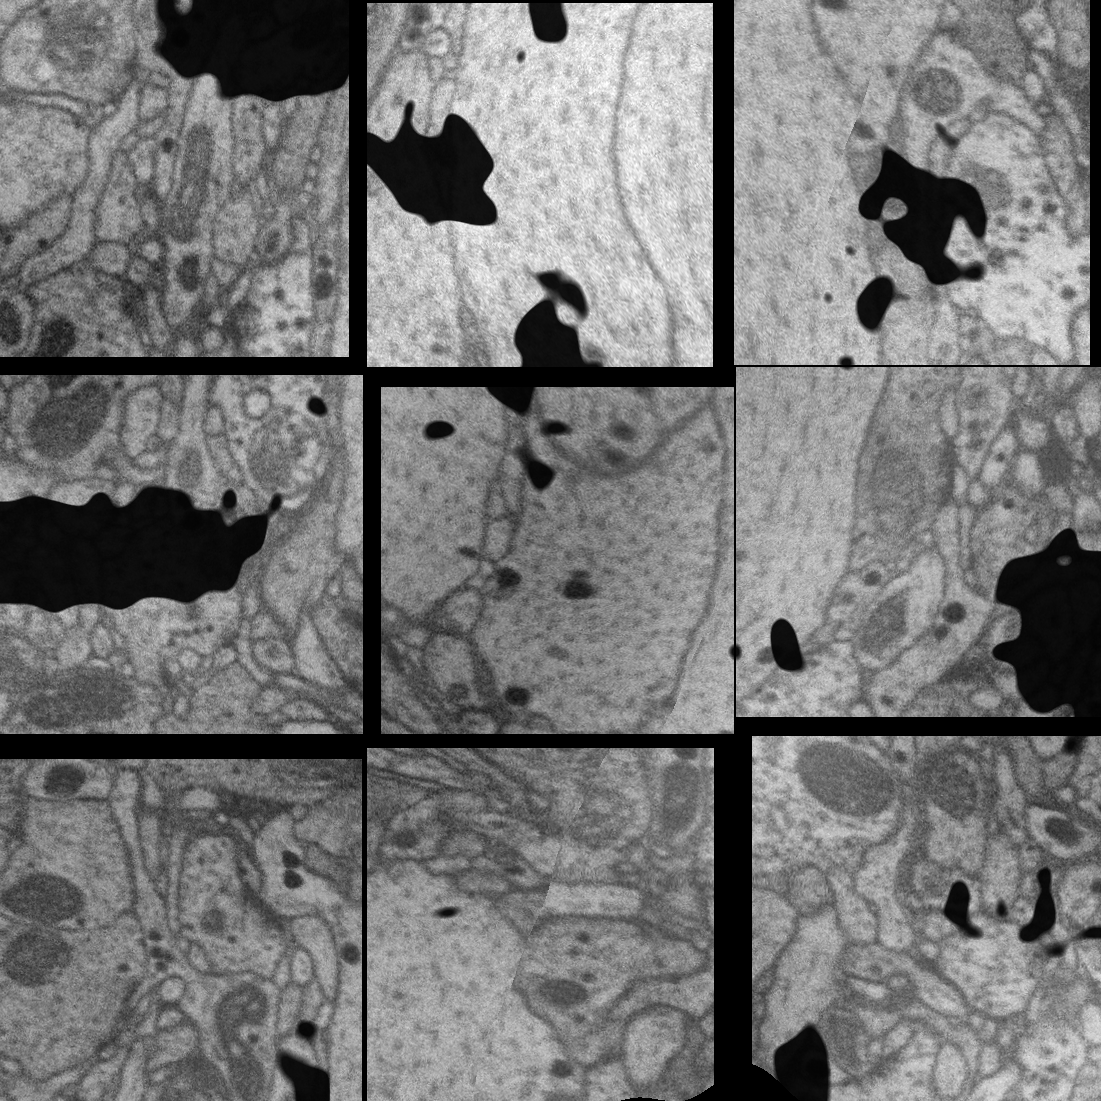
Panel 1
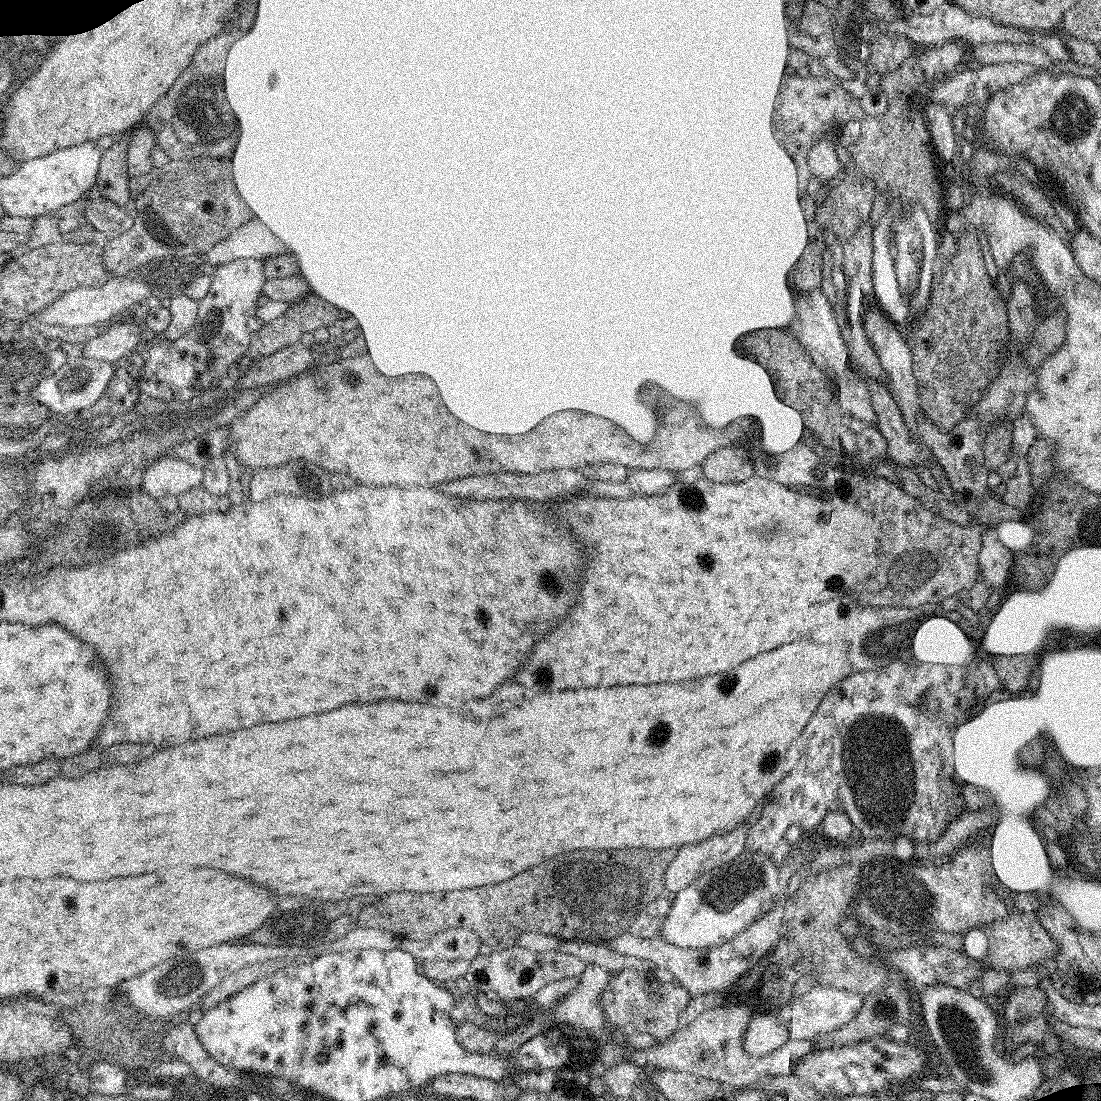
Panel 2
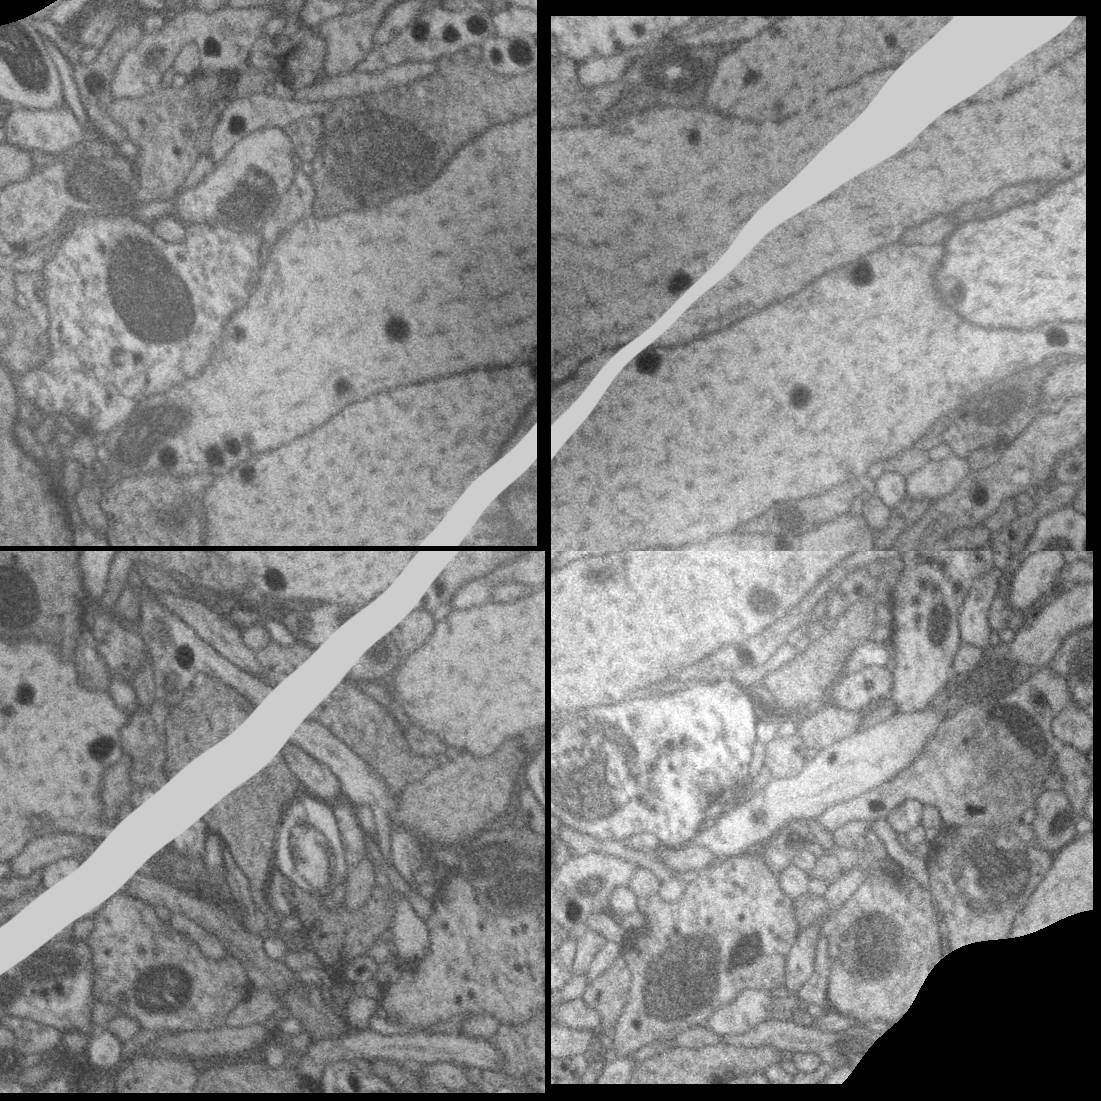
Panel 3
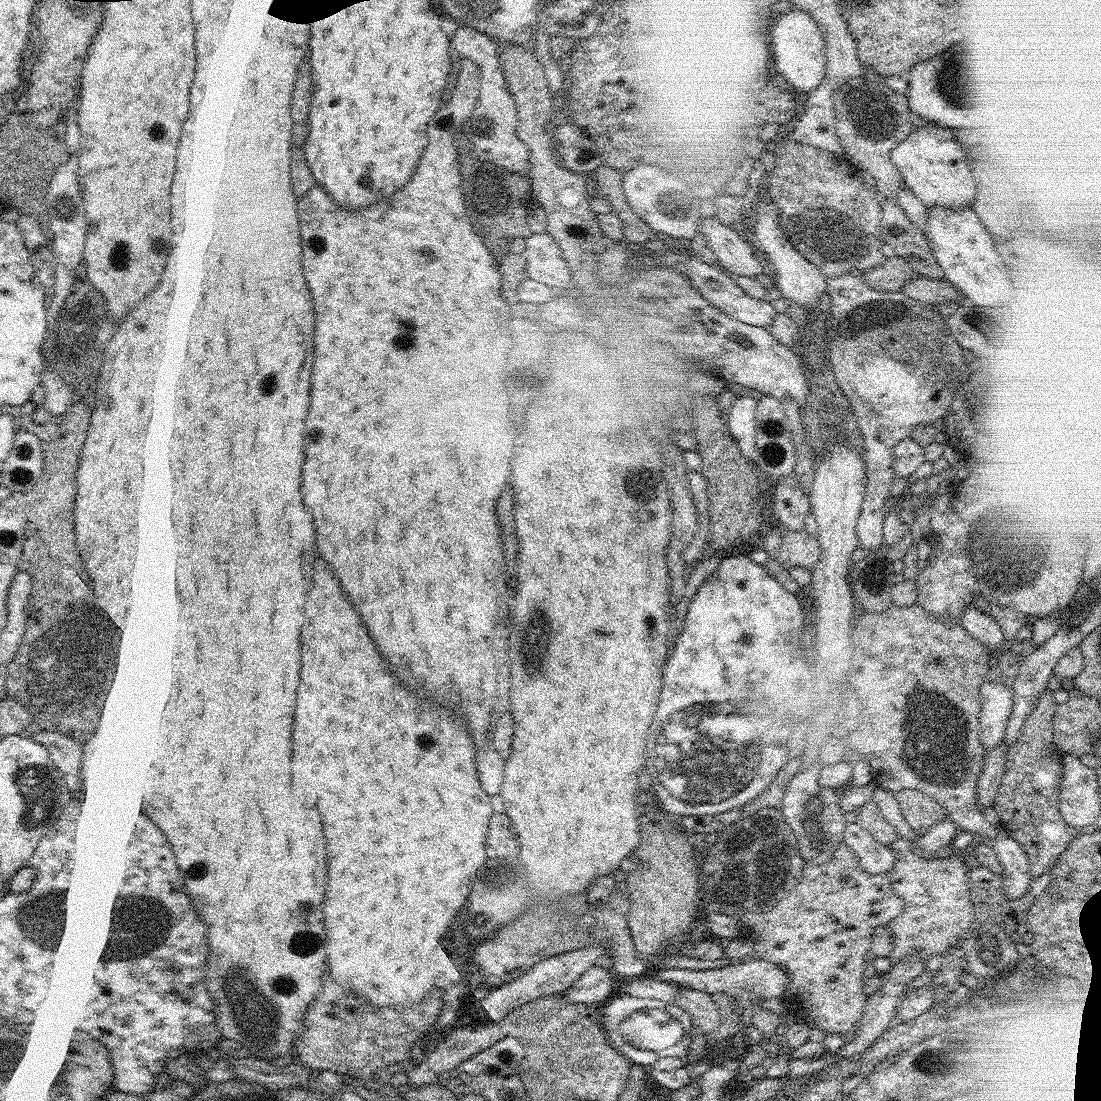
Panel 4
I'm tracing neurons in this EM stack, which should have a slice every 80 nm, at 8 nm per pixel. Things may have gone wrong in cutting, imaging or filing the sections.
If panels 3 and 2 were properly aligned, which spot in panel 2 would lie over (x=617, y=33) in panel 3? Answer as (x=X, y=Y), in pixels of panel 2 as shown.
(x=356, y=969)

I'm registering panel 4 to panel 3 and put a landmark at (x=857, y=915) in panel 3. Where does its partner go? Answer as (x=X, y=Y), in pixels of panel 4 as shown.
(x=972, y=544)

